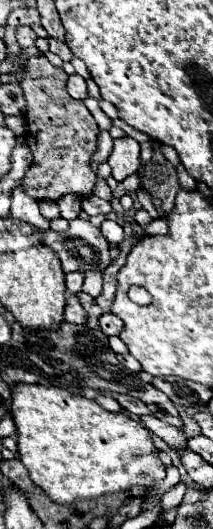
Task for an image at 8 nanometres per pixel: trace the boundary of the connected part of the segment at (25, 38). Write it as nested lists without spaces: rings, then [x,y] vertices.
[[[21,26],[21,28],[17,28],[17,40],[19,40],[21,48],[27,48],[27,46],[35,44],[37,36],[35,36],[35,32],[29,26]]]

